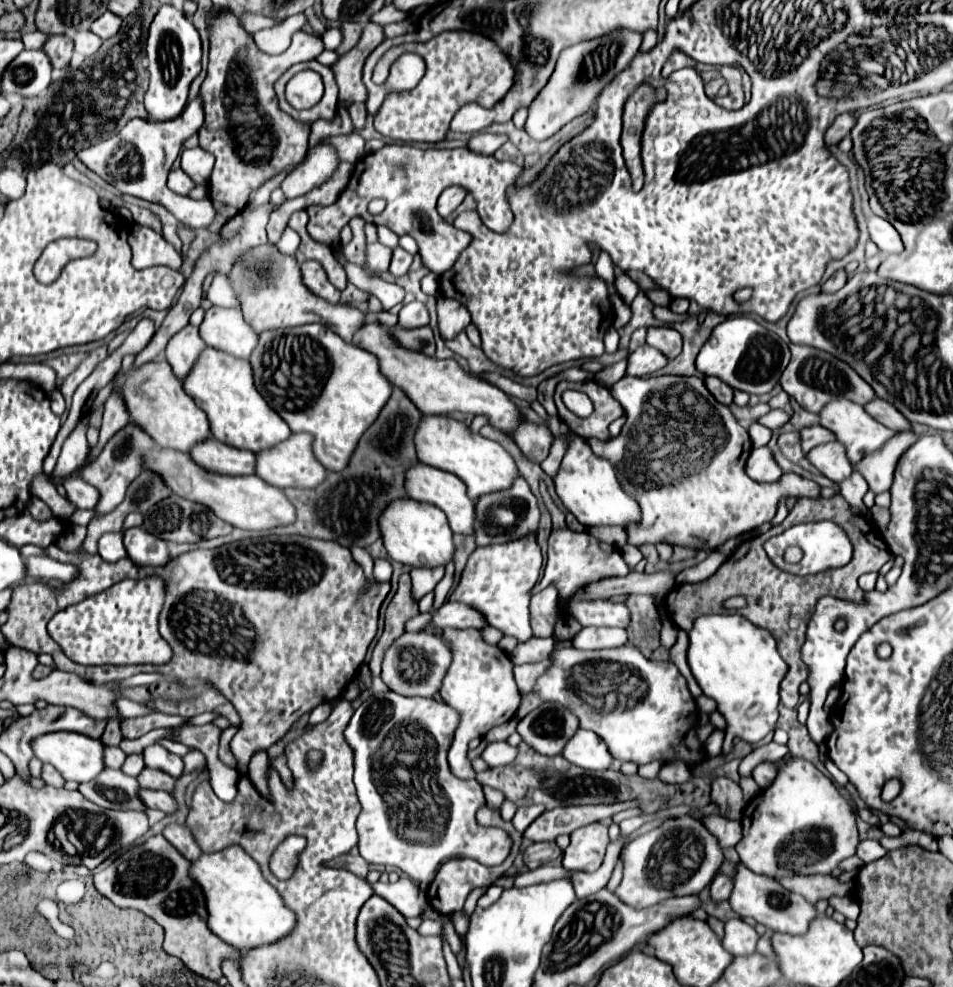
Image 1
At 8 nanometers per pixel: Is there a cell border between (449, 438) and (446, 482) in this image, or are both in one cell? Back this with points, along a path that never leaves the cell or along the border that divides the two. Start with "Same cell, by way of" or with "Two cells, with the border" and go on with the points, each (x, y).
Two cells, with the border (420, 463), (430, 465), (435, 467), (435, 469), (454, 473), (467, 486), (467, 495), (471, 499), (476, 500)

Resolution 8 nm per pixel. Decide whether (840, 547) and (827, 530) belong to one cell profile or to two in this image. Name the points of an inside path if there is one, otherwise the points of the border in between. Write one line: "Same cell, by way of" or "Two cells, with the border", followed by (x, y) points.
Same cell, by way of (831, 542)

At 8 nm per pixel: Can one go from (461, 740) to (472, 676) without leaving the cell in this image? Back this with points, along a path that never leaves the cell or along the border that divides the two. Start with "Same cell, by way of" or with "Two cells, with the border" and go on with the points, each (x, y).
Same cell, by way of (473, 708)

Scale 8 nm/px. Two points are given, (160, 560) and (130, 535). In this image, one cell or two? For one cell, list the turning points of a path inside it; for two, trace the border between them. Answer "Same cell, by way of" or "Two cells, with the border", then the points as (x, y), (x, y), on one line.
Same cell, by way of (146, 561), (136, 531)

